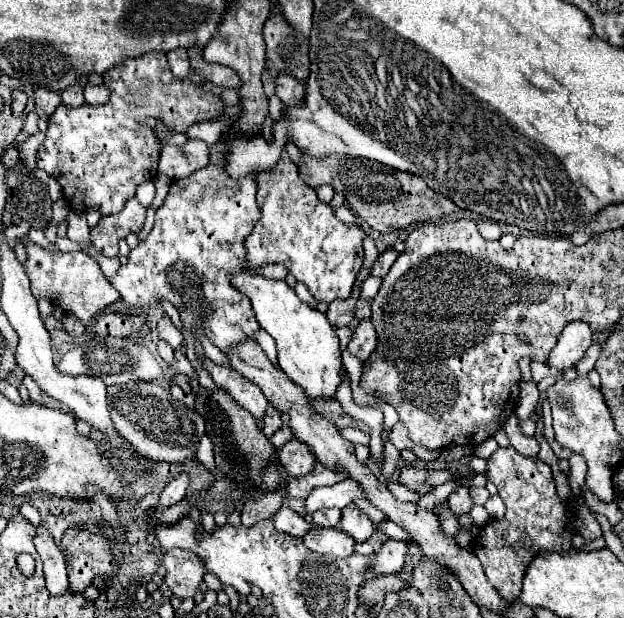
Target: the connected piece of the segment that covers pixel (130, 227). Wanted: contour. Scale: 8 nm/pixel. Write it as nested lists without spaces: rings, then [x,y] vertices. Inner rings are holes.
[[[132,197],[118,215],[102,217],[100,223],[90,231],[94,247],[106,257],[118,257],[118,243],[128,233],[138,233],[146,219],[146,207]]]

